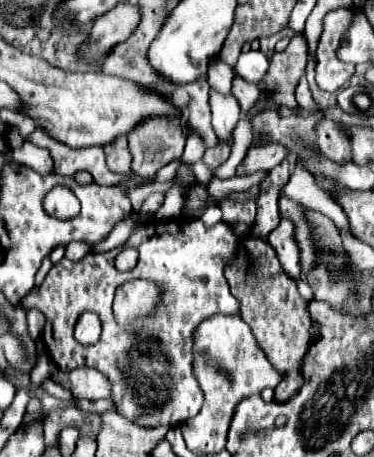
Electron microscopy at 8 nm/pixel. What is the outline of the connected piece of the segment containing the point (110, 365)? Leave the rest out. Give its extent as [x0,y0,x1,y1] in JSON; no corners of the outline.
[23,219,239,427]

